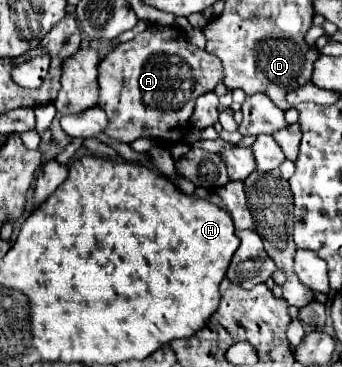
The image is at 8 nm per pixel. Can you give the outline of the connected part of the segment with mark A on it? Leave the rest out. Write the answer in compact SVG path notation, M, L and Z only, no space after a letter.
M160 24L116 46L100 62L98 72L98 106L110 122L106 134L126 144L136 138L158 138L164 144L180 142L190 128L196 98L224 82L224 70L214 54L192 46L180 28Z

